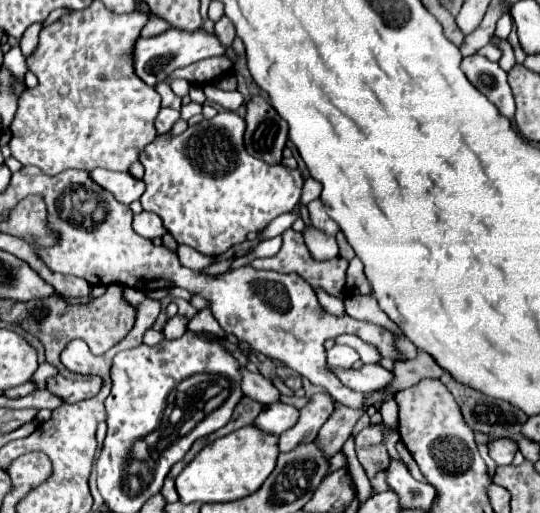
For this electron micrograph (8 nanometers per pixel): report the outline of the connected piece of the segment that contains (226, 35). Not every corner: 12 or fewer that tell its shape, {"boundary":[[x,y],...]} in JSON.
{"boundary":[[227,16],[215,22],[221,44],[231,46],[235,26]]}

